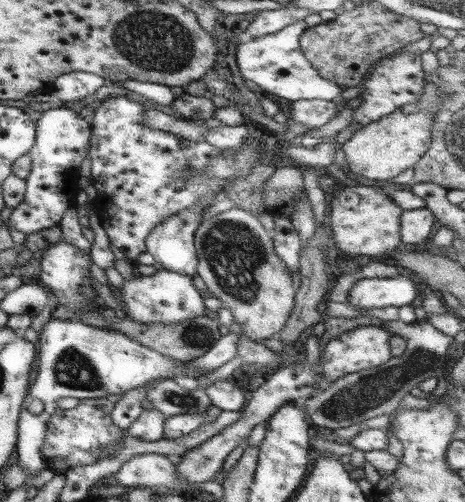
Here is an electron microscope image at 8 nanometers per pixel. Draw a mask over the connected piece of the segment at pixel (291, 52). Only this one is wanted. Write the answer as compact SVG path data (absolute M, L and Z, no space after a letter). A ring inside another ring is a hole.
M298 20L286 27L250 40L238 43L235 50L236 66L244 80L252 80L259 86L264 95L278 98L280 101L294 102L298 100L336 101L344 86L338 86L326 78L318 76L300 51L300 34L307 26L303 20Z

